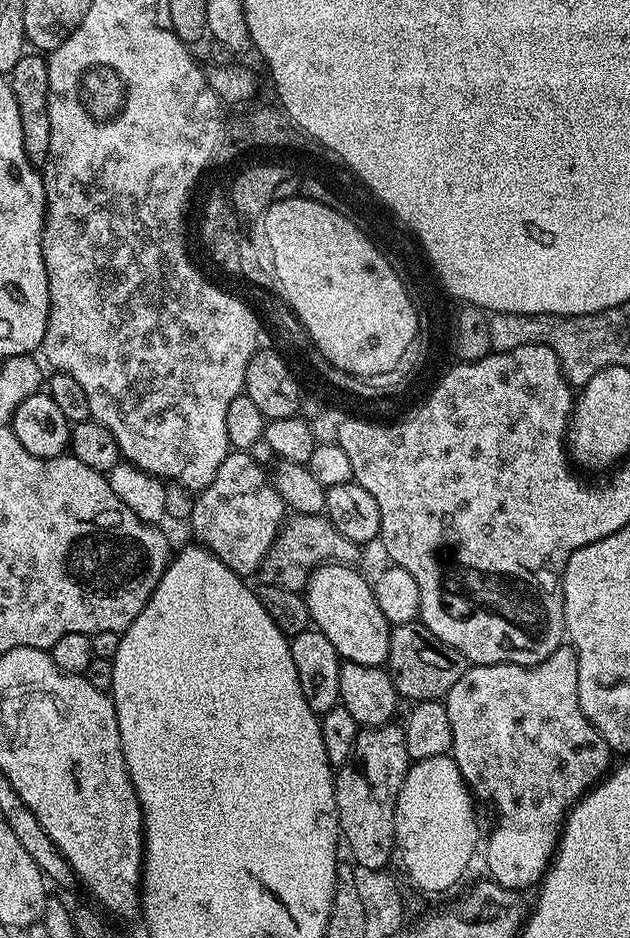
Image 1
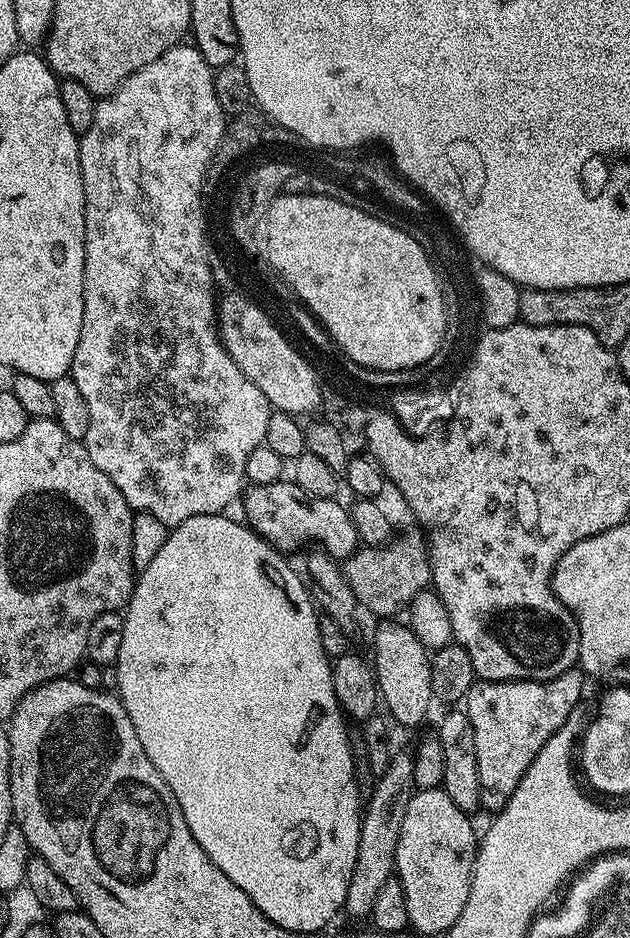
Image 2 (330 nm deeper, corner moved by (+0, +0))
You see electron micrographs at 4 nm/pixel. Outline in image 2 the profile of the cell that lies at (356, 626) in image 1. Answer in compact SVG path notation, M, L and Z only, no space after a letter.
M384 622L376 632L376 660L374 671L379 699L388 707L387 715L397 720L404 728L412 728L420 724L428 716L434 705L430 670L432 661L429 649L418 642L412 629L404 622Z

